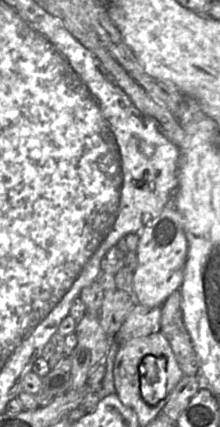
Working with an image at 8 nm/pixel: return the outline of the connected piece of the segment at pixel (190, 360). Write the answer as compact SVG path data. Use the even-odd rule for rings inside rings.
M180 289L174 290L161 305L160 332L168 340L184 375L199 376L200 362L185 328Z

